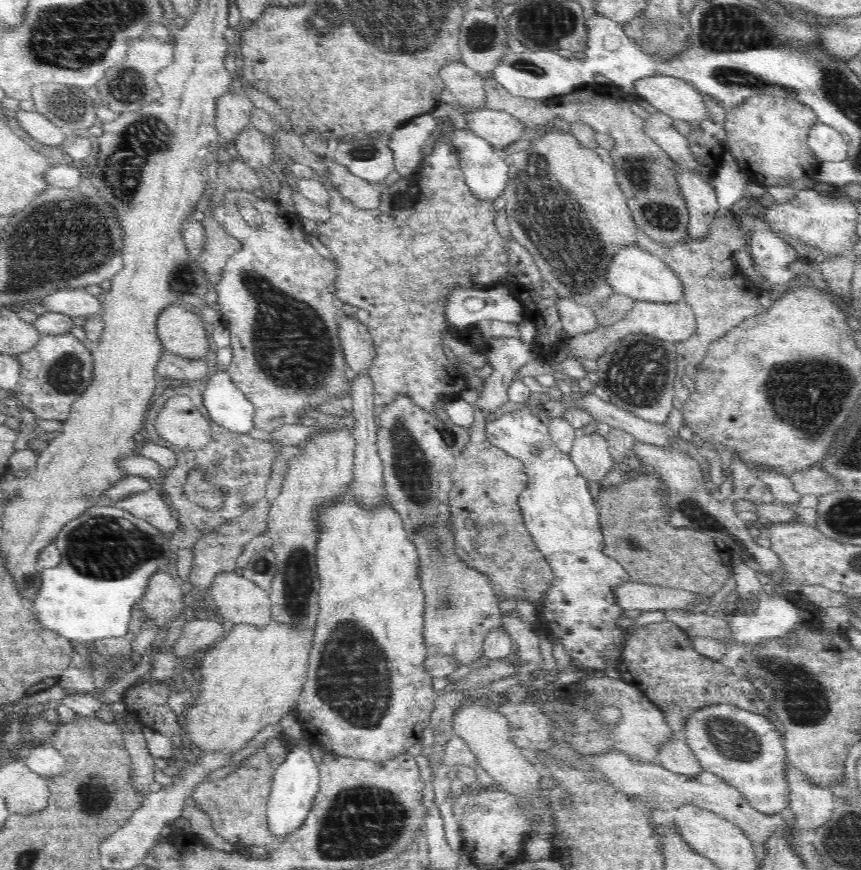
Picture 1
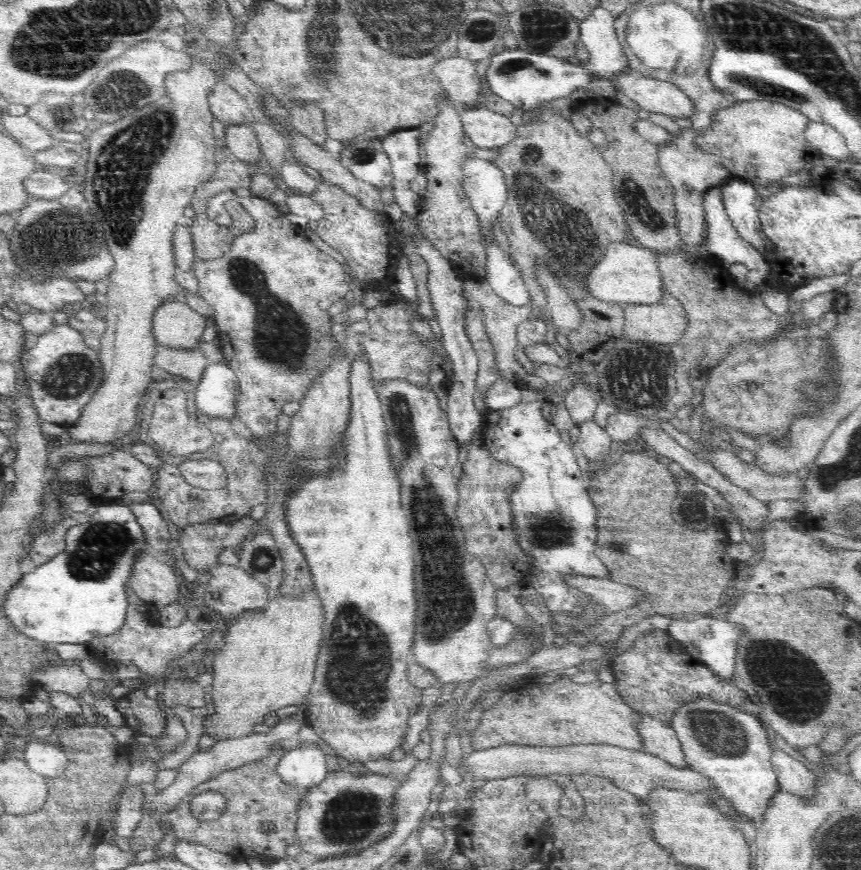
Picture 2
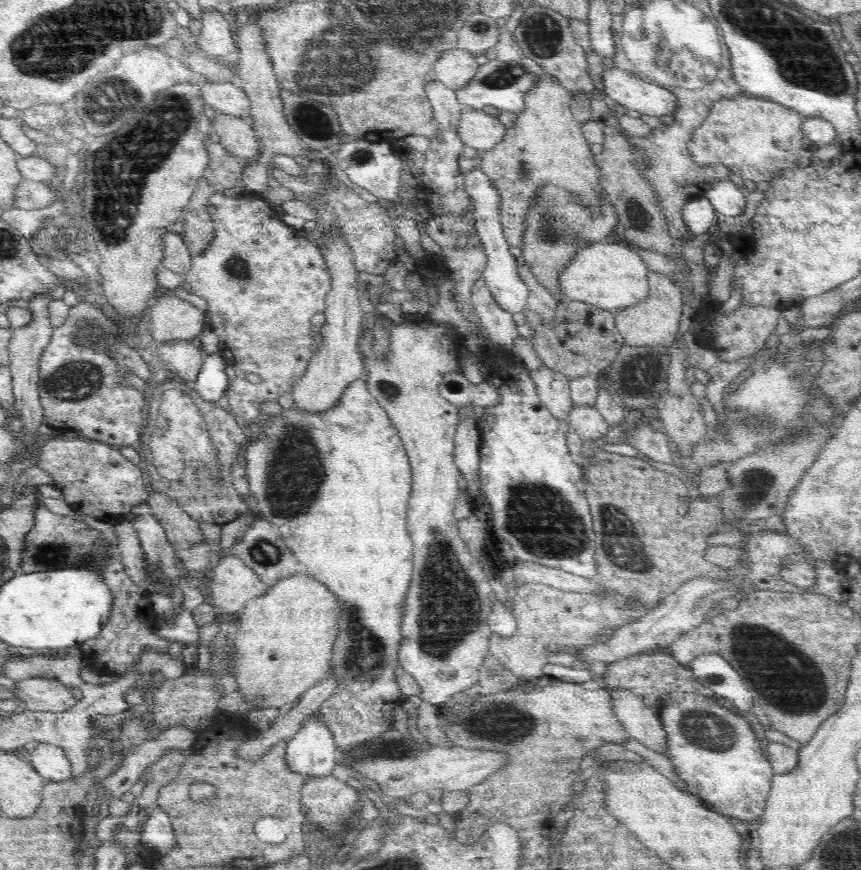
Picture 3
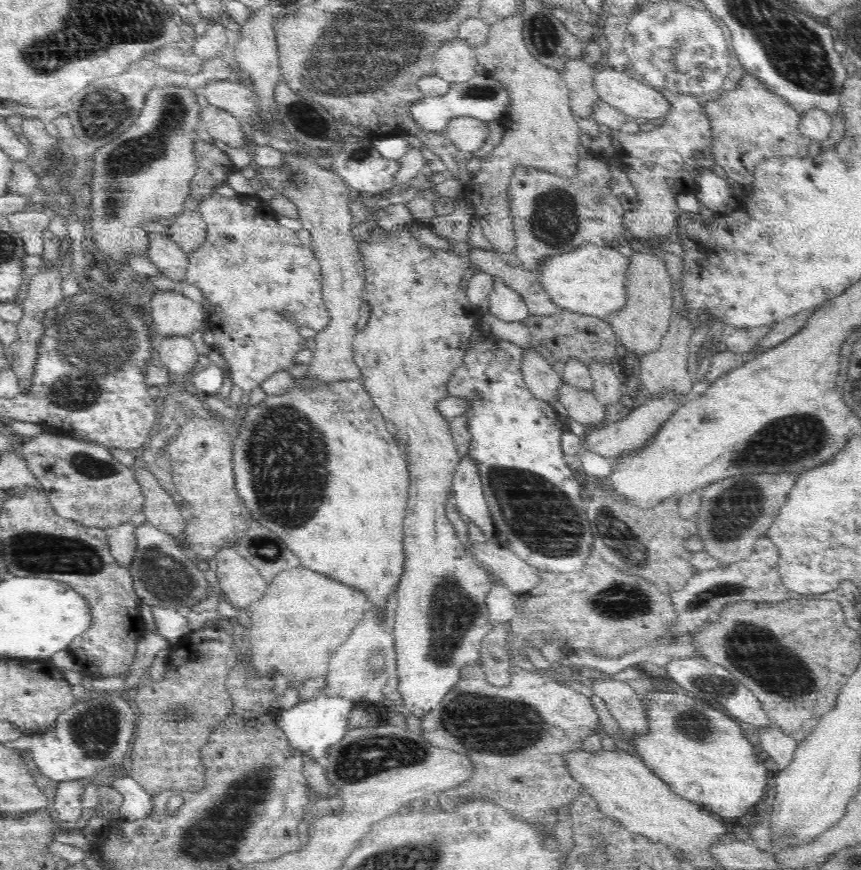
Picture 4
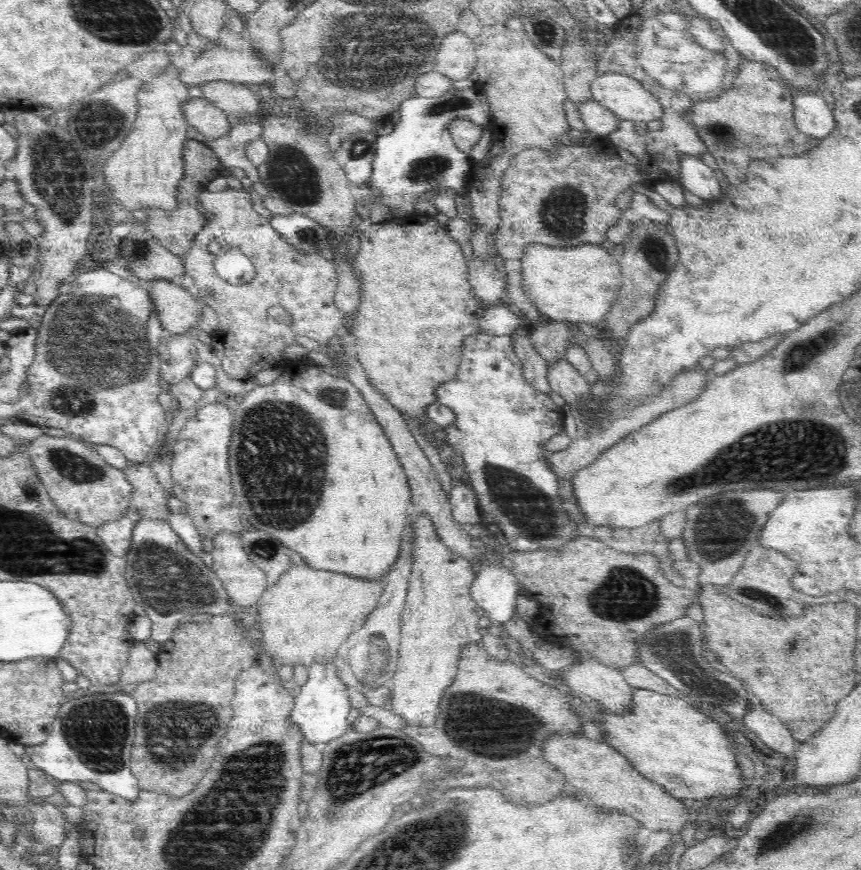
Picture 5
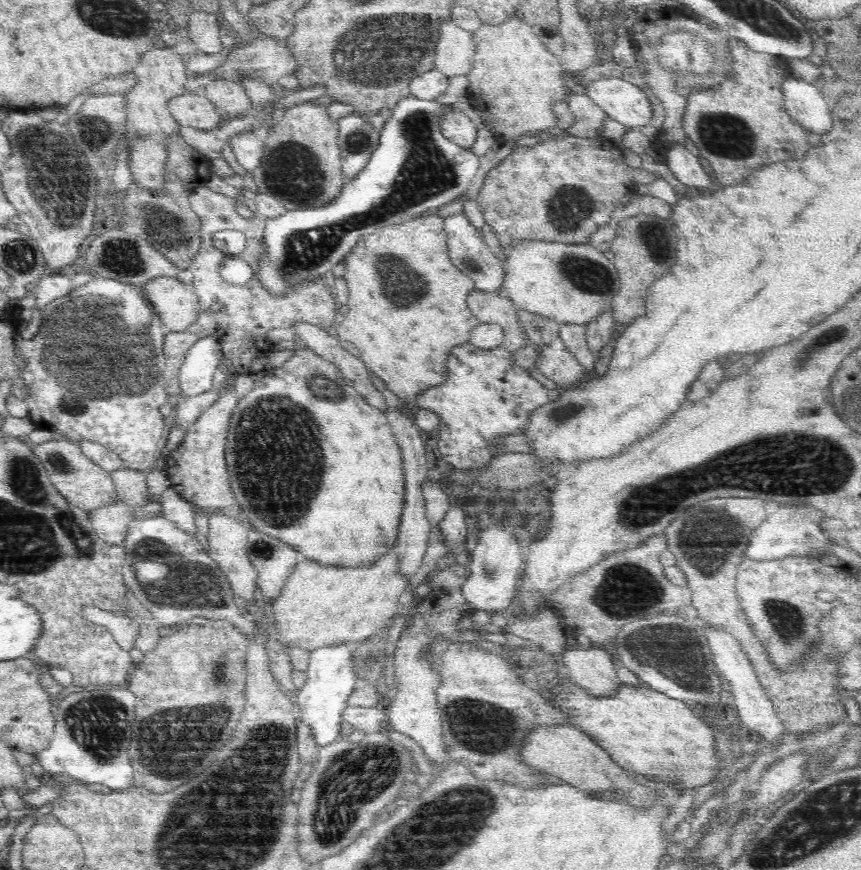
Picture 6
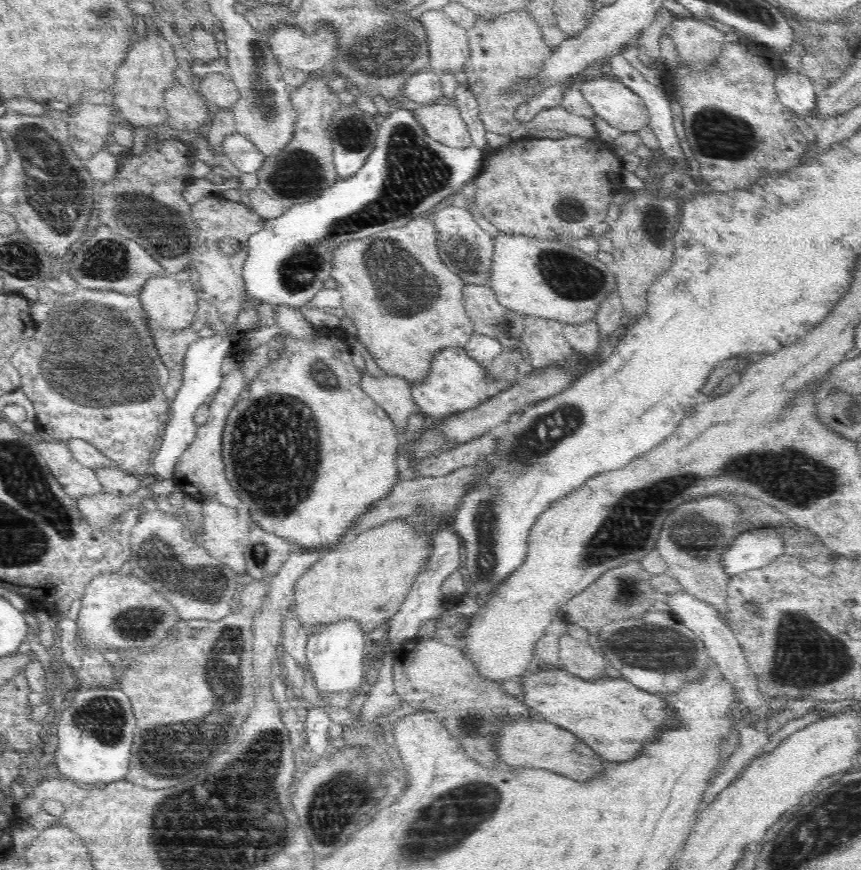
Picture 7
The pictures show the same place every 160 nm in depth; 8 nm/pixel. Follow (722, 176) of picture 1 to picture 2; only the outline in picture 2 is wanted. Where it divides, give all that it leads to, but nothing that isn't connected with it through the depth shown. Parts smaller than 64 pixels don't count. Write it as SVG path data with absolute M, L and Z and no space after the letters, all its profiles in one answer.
M721 187L710 189L703 198L703 207L705 212L705 223L707 226L706 240L701 249L706 254L711 254L723 266L727 266L736 262L736 264L744 264L749 269L746 277L745 288L759 294L766 288L767 274L769 273L769 264L766 260L766 255L760 253L752 244L745 242L745 240L738 234L734 228L730 217L725 211L722 204Z

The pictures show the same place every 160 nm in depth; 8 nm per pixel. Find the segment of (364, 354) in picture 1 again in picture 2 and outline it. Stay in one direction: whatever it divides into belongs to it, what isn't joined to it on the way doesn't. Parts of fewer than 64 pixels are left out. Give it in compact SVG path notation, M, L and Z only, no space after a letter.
M360 357L352 360L350 368L350 400L351 409L349 416L349 426L343 434L344 438L344 460L334 468L330 474L318 474L310 476L306 482L298 484L294 494L287 498L286 503L286 525L290 529L291 536L297 541L297 545L306 557L312 579L314 580L315 590L324 604L324 638L318 654L318 664L316 664L316 680L312 684L309 693L306 696L305 704L307 706L306 722L312 727L318 737L322 738L330 748L333 748L342 762L363 763L368 760L386 759L387 756L404 742L406 732L408 732L408 719L413 712L416 712L421 706L422 689L416 688L407 677L408 665L412 660L410 648L412 648L412 636L414 636L414 620L416 620L416 598L414 598L414 558L412 558L413 542L408 534L409 525L405 518L404 510L401 506L401 479L393 460L391 460L391 448L389 448L389 438L386 435L386 425L383 420L381 402L379 401L375 382L371 375L370 363L365 363Z

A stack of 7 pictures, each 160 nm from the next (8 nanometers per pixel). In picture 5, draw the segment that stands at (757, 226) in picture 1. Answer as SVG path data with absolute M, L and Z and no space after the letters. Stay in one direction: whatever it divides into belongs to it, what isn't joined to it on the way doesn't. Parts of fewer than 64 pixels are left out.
M682 155L679 160L678 182L688 192L704 199L706 202L718 200L722 195L720 182L711 167L694 155Z

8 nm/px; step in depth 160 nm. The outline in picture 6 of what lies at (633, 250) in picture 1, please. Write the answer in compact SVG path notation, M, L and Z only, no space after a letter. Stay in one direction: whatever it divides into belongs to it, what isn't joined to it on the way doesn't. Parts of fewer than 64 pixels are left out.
M519 240L505 250L505 277L501 292L519 309L540 314L565 324L589 323L612 308L621 280L614 263L589 242L564 244L539 240Z

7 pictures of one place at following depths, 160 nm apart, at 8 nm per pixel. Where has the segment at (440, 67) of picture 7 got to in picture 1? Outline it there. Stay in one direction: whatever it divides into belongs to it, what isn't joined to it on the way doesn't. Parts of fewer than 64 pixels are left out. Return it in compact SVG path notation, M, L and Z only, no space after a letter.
M462 61L446 65L439 72L439 77L446 90L452 93L455 102L466 111L485 106L485 79Z

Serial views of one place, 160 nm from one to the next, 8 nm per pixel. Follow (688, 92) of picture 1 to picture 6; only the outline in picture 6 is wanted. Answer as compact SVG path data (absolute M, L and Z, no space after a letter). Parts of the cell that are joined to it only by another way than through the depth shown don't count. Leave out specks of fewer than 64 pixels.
M600 78L585 83L586 94L610 118L629 129L650 124L651 103L643 89L620 78Z

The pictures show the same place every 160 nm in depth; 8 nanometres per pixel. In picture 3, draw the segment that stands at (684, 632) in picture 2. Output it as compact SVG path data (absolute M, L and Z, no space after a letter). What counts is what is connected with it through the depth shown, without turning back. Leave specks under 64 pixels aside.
M702 653L686 665L700 684L711 689L710 696L714 700L730 700L738 710L752 711L754 698L751 692L733 665L719 654Z

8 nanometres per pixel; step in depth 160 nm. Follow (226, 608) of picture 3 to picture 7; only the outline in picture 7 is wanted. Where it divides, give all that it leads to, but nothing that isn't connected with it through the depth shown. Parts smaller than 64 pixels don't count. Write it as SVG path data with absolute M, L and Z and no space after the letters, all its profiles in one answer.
M204 499L202 502L203 522L200 526L199 541L206 547L206 550L224 564L227 564L236 574L245 575L247 566L245 556L243 555L244 547L247 545L251 522L249 518L240 518L246 516L243 510L238 508L228 508L214 499Z

